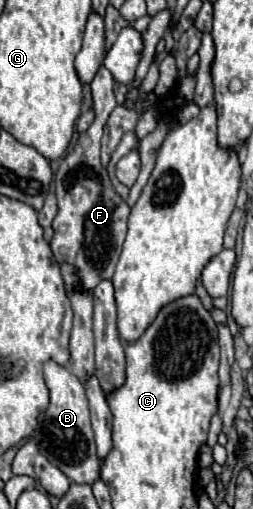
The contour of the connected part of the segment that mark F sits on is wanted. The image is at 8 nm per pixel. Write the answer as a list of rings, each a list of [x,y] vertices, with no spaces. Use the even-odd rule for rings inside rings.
[[[105,68],[97,70],[91,82],[91,92],[93,92],[95,122],[89,126],[87,132],[79,136],[73,152],[69,152],[63,158],[55,174],[55,194],[57,194],[59,210],[53,220],[55,234],[51,238],[51,250],[57,264],[63,262],[71,264],[79,278],[79,286],[85,292],[91,292],[101,280],[109,280],[113,276],[125,240],[127,218],[131,210],[127,202],[111,186],[107,170],[99,160],[103,124],[113,112],[113,108],[117,106],[113,96],[113,76],[109,70]]]

